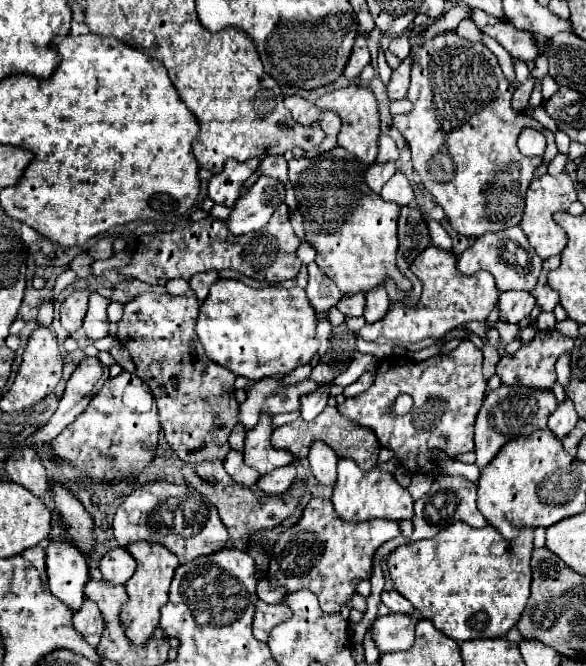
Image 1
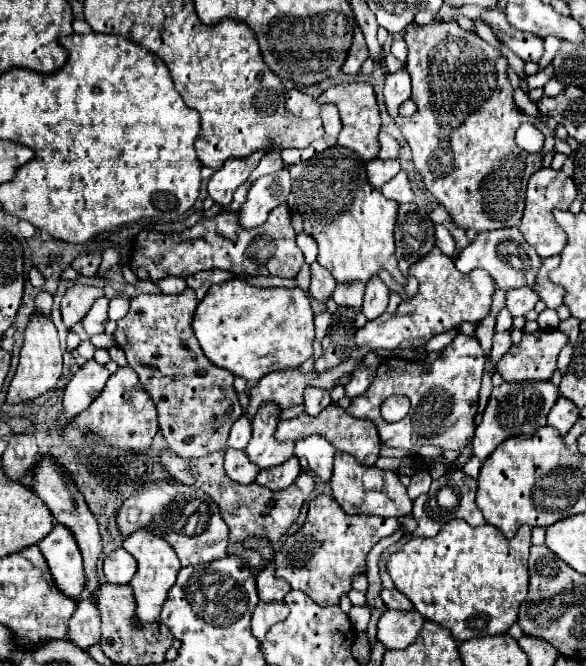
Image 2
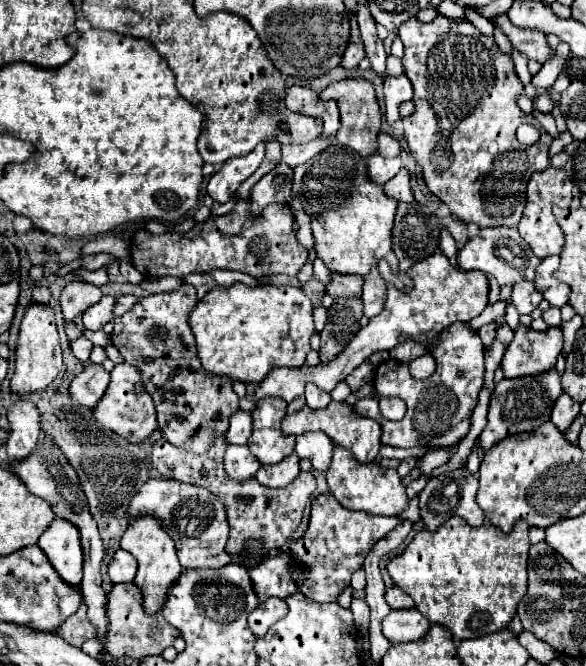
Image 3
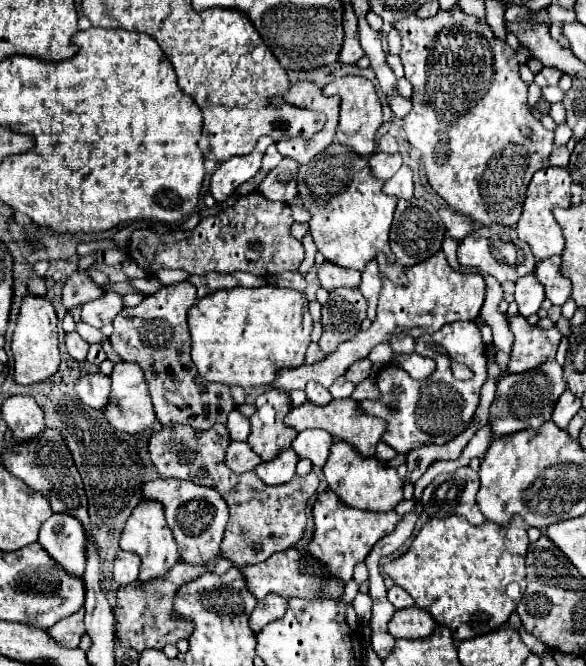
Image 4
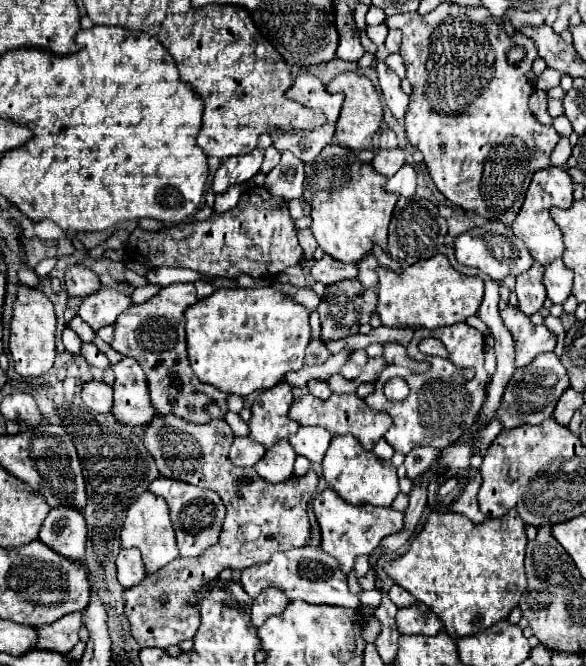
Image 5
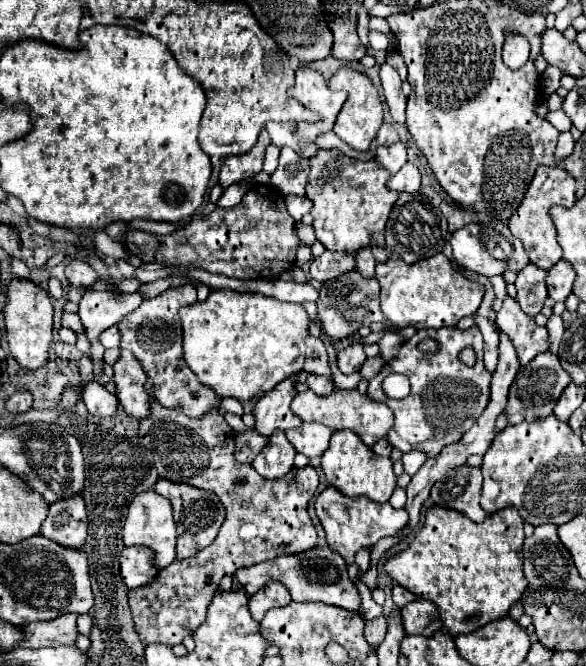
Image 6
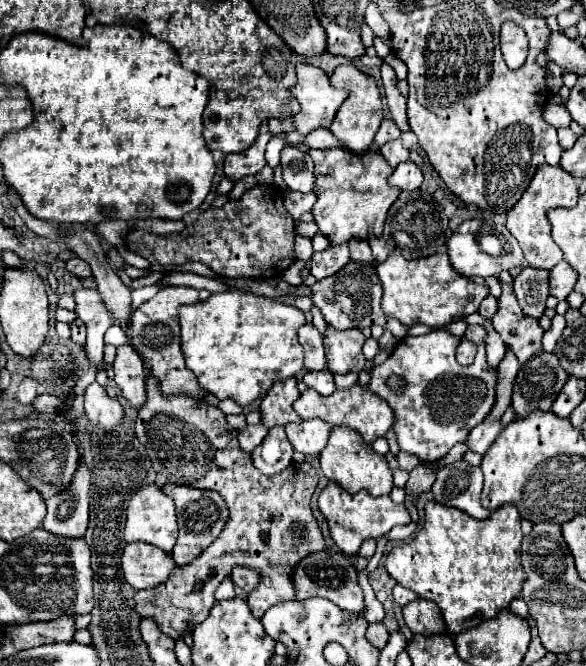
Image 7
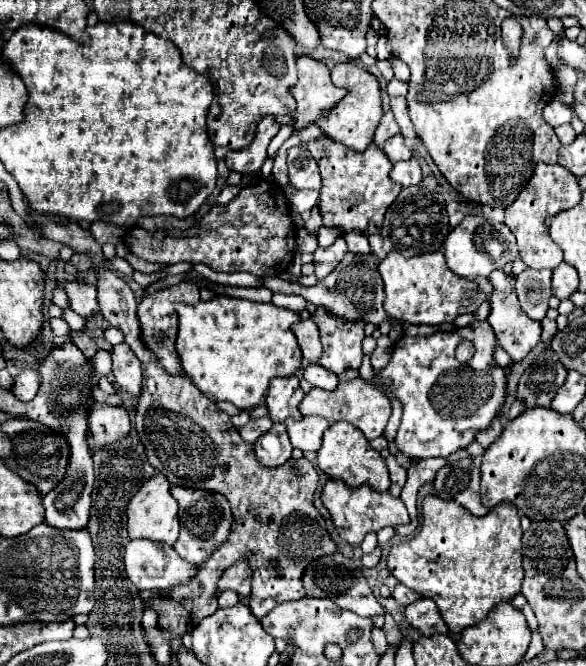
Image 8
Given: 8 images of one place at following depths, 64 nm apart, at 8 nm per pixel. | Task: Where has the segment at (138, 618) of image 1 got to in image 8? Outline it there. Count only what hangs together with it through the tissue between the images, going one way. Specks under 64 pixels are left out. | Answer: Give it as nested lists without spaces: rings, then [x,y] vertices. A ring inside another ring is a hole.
[[[156,472],[128,502],[128,536],[148,538],[162,544],[174,544],[178,538],[178,502],[170,494],[170,482],[164,474]]]

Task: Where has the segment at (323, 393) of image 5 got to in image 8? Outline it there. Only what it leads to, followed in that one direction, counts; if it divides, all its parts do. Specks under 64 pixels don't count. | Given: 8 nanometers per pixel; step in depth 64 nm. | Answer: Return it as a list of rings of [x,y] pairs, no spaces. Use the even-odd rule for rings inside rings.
[[[308,364],[302,374],[312,386],[322,388],[322,390],[334,390],[338,384],[338,376],[334,372],[328,372],[328,368],[320,364]]]

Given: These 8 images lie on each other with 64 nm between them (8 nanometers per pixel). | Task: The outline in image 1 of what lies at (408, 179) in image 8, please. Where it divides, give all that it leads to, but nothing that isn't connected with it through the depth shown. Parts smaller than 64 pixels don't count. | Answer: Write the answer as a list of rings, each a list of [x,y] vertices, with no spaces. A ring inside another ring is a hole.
[[[396,172],[382,188],[382,198],[388,202],[396,202],[398,206],[406,206],[414,200],[414,190],[408,182],[408,178],[402,172]]]

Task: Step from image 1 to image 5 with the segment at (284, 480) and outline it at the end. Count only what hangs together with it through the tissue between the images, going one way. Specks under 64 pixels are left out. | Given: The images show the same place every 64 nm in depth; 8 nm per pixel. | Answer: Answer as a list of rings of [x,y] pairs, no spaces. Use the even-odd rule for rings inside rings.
[[[278,440],[272,448],[266,450],[266,454],[256,462],[254,470],[268,482],[276,484],[282,480],[288,480],[292,476],[292,466],[296,460],[296,452],[290,448],[288,440]]]

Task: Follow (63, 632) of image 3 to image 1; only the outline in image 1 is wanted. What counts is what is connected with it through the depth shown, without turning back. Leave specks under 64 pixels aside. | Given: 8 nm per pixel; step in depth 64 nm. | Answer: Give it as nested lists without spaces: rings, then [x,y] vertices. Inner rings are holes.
[[[84,600],[82,608],[78,612],[74,612],[72,622],[74,622],[74,630],[80,632],[82,638],[96,648],[96,644],[100,642],[102,630],[104,630],[102,628],[104,622],[102,622],[98,606],[94,602],[90,602],[90,600]]]

